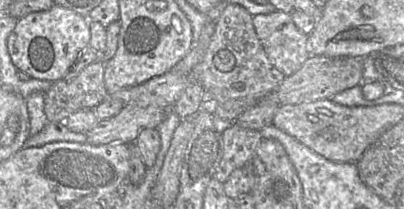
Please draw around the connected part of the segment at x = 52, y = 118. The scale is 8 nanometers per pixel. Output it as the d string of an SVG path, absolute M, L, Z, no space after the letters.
M104 62L85 67L70 81L58 80L44 94L44 112L49 122L65 121L80 110L93 110L108 99L104 82Z

